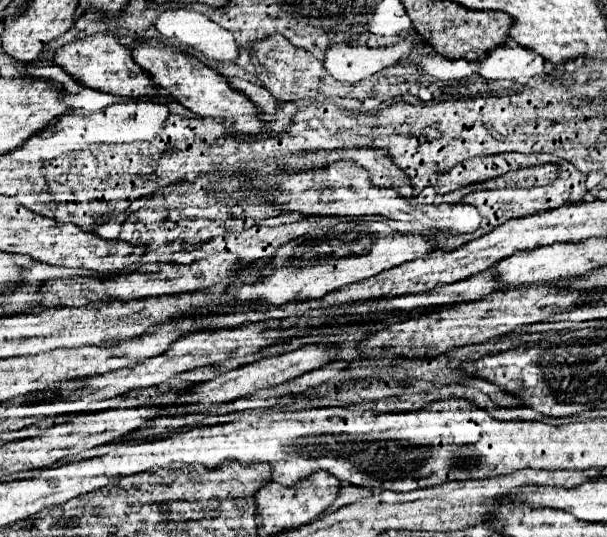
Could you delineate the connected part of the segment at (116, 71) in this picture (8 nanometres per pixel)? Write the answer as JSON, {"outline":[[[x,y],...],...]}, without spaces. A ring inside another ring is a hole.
{"outline":[[[104,31],[84,39],[76,39],[56,51],[54,63],[60,65],[72,77],[76,77],[84,87],[90,87],[90,89],[98,89],[98,91],[122,95],[122,97],[134,97],[134,99],[158,95],[156,85],[152,85],[152,77],[138,67],[138,63],[132,59],[132,49],[122,45],[118,41],[118,35],[114,33]]]}

